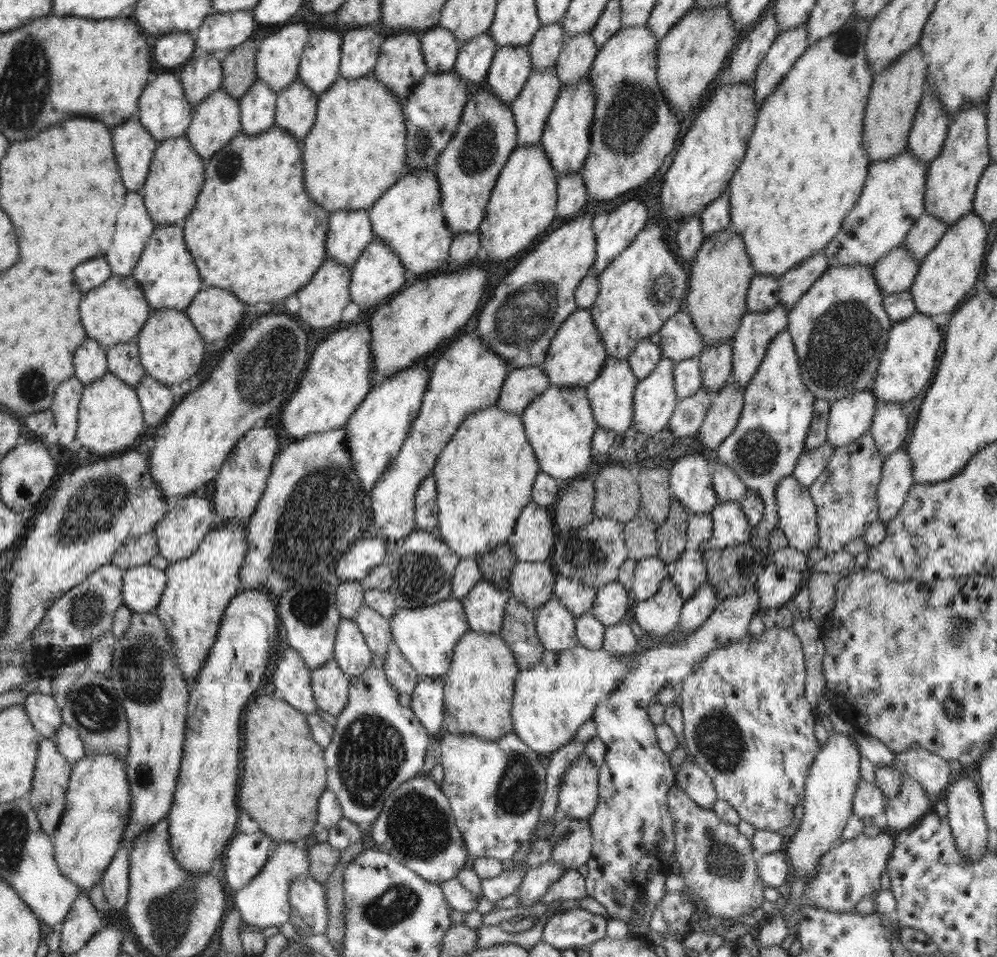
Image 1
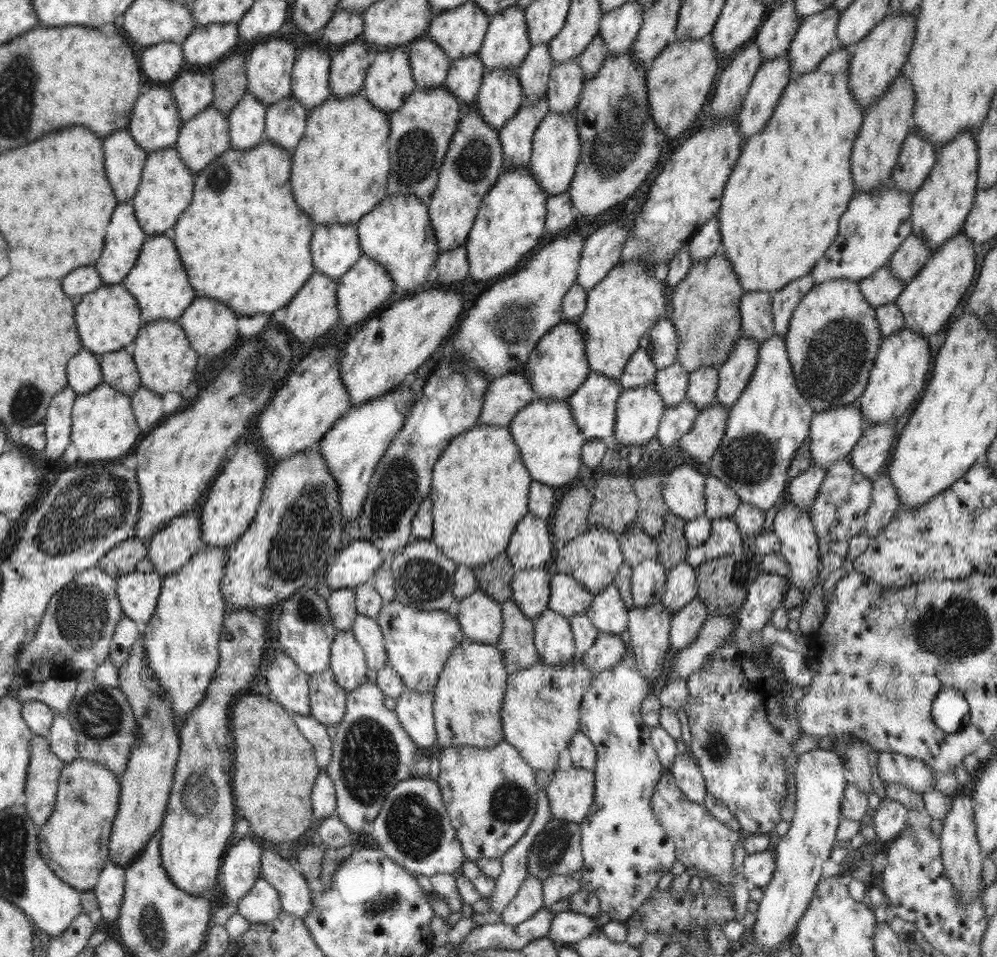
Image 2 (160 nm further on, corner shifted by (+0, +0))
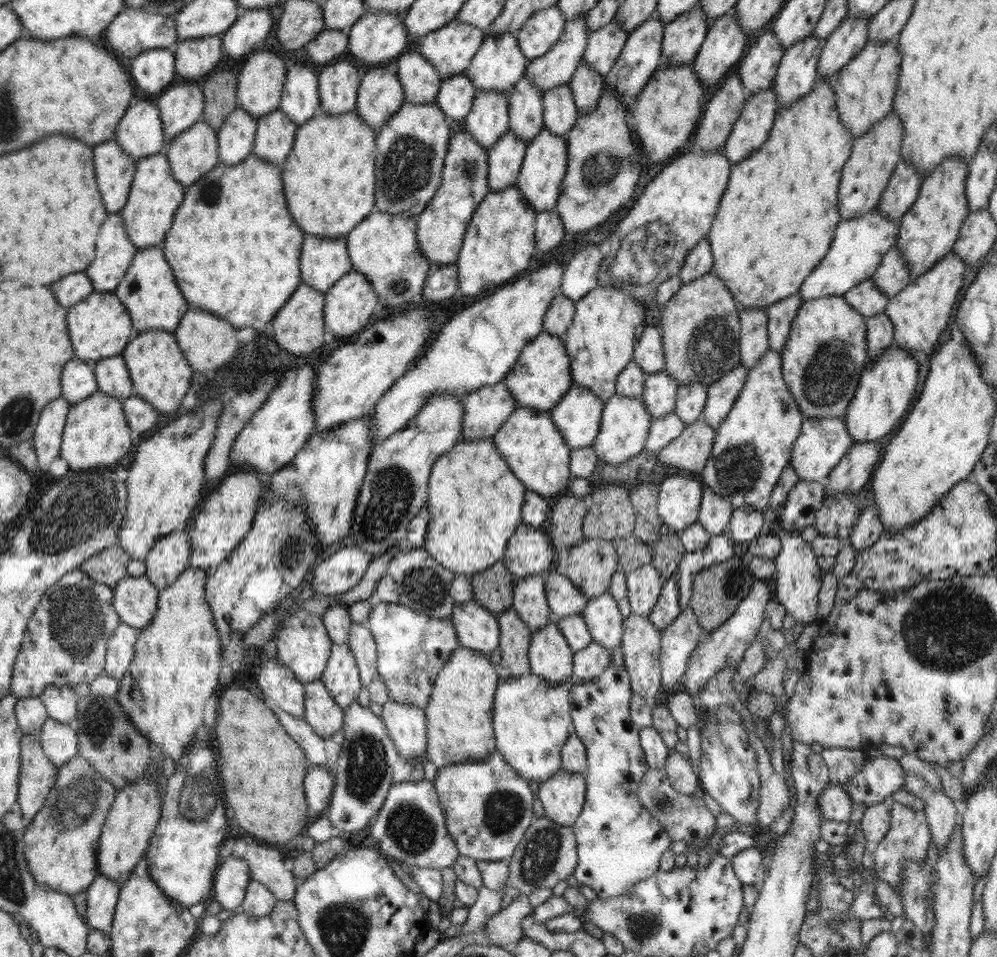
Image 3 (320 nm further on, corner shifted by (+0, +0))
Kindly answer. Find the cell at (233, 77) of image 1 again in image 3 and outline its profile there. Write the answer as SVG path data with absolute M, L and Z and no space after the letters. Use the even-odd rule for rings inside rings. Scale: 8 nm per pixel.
M222 70L212 74L202 88L205 107L202 121L218 131L226 117L238 108L236 72Z

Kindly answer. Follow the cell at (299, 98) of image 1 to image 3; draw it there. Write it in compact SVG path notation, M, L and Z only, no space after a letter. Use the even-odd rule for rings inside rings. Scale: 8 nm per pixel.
M277 109L257 120L252 153L262 160L282 165L292 150L298 124Z

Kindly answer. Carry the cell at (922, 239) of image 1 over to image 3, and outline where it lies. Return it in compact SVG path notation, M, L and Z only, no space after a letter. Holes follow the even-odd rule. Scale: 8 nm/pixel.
M895 246L882 256L877 271L871 279L888 297L898 295L907 284L912 282L911 270Z

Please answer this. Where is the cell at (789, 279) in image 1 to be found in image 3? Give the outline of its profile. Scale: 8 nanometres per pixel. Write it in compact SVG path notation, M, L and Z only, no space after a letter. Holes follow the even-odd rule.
M795 292L788 298L778 300L772 306L766 307L769 350L782 353L786 342L789 340L792 322L802 303L800 293Z

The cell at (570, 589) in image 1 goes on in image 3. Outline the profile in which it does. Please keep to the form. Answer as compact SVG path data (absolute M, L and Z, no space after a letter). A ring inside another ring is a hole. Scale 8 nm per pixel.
M558 571L544 574L547 601L551 610L550 620L581 614L589 601L575 584Z

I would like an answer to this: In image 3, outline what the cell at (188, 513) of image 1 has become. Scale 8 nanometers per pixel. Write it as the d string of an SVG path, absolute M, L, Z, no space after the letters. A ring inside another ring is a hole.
M188 528L160 537L145 558L145 577L158 591L164 591L189 566L191 536Z

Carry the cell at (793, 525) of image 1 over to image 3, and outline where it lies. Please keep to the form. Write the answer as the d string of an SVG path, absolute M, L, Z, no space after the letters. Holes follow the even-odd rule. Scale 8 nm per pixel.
M780 531L778 534L781 542L781 549L774 559L776 572L771 578L773 587L774 602L784 606L787 614L799 624L810 624L818 621L816 608L818 606L818 593L821 589L824 569L820 560L815 558L810 543L803 540L795 532Z

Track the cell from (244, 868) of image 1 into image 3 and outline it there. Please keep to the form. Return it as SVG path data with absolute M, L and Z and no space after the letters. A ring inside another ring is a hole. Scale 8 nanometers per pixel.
M230 856L221 860L214 875L213 888L222 909L238 911L250 881L250 867L244 859Z

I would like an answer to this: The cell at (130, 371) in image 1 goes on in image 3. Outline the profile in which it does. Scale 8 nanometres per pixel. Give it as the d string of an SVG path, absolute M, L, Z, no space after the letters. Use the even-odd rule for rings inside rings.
M121 355L99 360L94 367L98 389L123 403L134 394L132 378Z

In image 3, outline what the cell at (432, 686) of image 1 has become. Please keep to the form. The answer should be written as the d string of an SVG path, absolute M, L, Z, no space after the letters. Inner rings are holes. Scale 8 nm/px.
M390 699L382 705L379 717L384 721L400 758L412 764L424 760L427 752L427 724L425 712L421 708Z

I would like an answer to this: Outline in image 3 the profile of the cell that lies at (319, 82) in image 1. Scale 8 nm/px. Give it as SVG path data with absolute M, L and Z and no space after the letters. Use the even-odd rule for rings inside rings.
M302 64L288 68L279 110L298 125L304 124L320 111L317 74L314 68Z

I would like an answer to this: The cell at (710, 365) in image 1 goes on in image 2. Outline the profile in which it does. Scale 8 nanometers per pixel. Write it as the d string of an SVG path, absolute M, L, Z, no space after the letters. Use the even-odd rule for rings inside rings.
M713 366L699 368L690 373L690 384L688 384L687 398L700 411L716 402L716 391L718 390L719 369Z

